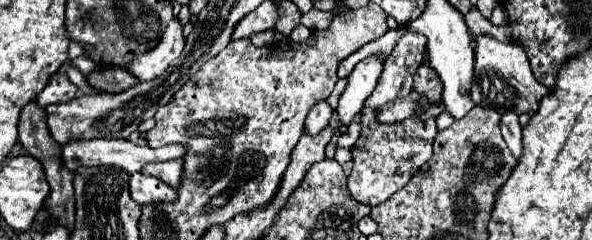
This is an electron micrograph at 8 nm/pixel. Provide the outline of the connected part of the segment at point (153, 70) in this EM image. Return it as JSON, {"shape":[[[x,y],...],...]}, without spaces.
{"shape":[[[174,18],[170,22],[170,26],[166,28],[162,42],[154,50],[150,50],[146,54],[140,54],[140,56],[134,56],[134,60],[128,64],[126,70],[132,76],[136,76],[138,80],[154,80],[162,72],[166,72],[166,68],[182,52],[182,48],[184,48],[182,26]]]}

